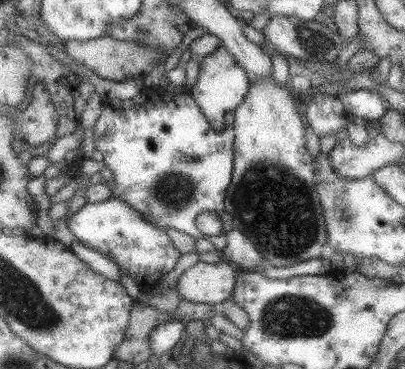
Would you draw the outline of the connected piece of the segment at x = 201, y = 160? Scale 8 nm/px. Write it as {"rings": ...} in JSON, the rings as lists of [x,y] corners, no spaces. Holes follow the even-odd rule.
{"rings":[[[161,91],[157,96],[148,97],[146,93],[140,92],[138,95],[132,99],[104,99],[101,103],[101,111],[98,120],[95,125],[92,127],[94,129],[94,148],[102,154],[102,162],[104,167],[106,167],[110,172],[112,172],[114,185],[110,182],[104,182],[104,185],[107,185],[110,188],[112,198],[120,198],[122,202],[126,202],[128,206],[134,208],[136,212],[144,216],[144,220],[154,224],[156,228],[165,231],[166,228],[177,229],[185,235],[190,235],[194,240],[203,238],[208,240],[215,248],[215,250],[222,250],[226,246],[225,232],[231,231],[233,228],[232,216],[224,209],[224,193],[226,188],[229,186],[232,180],[232,169],[233,169],[233,111],[226,111],[226,114],[223,118],[223,126],[221,129],[215,130],[210,127],[207,123],[207,120],[204,118],[204,115],[200,112],[198,105],[194,102],[194,99],[188,93],[179,93],[179,95],[171,95],[168,91]],[[180,152],[183,155],[188,156],[188,161],[178,161],[176,159],[176,153]],[[202,212],[214,212],[218,215],[219,220],[221,221],[221,226],[223,233],[218,236],[204,236],[202,233],[198,232],[195,221],[196,216]]]}

